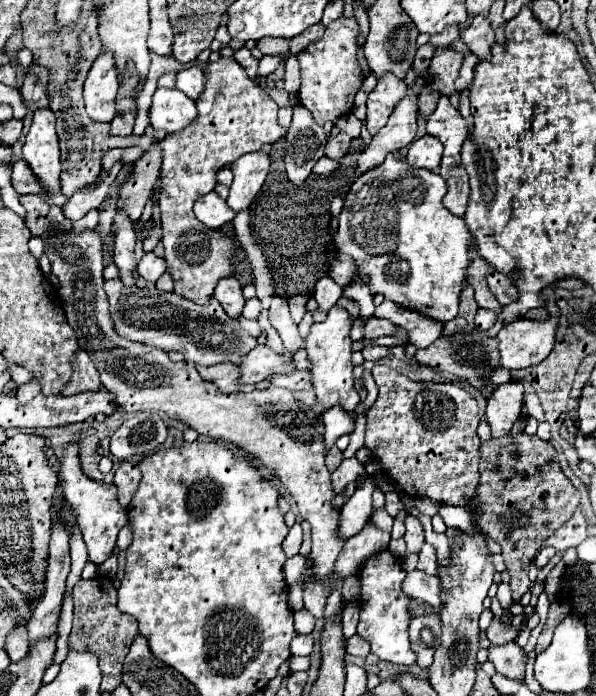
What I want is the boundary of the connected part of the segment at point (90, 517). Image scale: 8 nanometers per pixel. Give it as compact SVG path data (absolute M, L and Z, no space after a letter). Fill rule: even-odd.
M72 444L64 450L64 458L62 458L62 468L60 468L60 488L64 490L66 502L74 508L76 512L76 522L80 526L80 530L84 530L84 542L88 548L88 560L94 562L96 566L100 566L102 562L106 562L116 546L116 538L120 528L128 522L128 514L126 508L122 508L118 504L116 498L116 488L112 484L104 484L104 482L94 482L90 478L86 478L80 470L80 462L78 462L78 444Z

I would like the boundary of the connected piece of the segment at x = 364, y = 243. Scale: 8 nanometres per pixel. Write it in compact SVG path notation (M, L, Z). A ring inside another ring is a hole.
M386 156L384 164L358 176L352 184L342 214L338 218L340 226L334 236L336 248L344 254L350 254L358 264L356 282L362 276L370 276L372 294L382 294L386 300L392 300L408 310L420 312L438 322L450 322L458 314L458 300L466 280L466 268L470 266L470 248L472 236L466 228L466 222L458 216L452 216L444 206L442 198L446 194L446 182L442 176L430 170L416 170L406 160Z

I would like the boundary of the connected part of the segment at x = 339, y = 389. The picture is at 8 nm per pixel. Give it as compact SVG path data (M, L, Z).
M334 306L326 320L320 322L320 324L314 324L308 338L306 338L306 350L308 350L308 356L312 360L312 380L314 380L314 388L316 388L316 396L318 396L318 402L326 408L332 408L332 406L342 406L346 412L352 412L360 398L358 398L358 392L354 388L354 374L352 374L352 340L350 340L350 328L352 328L352 318L348 314L346 308L342 306Z

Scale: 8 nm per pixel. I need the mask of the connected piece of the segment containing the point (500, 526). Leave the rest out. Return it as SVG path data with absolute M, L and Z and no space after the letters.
M504 436L482 442L478 512L474 524L502 546L502 556L512 578L512 596L520 600L528 590L528 568L534 562L542 542L574 514L580 504L580 492L564 476L558 464L558 452L550 442L538 436Z

